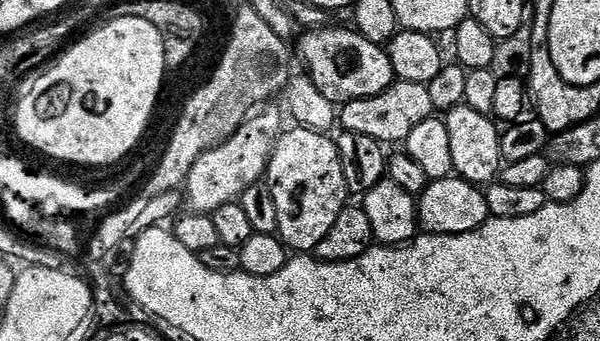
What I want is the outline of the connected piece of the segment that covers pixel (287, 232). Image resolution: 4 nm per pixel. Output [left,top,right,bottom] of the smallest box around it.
[267,128,350,252]

